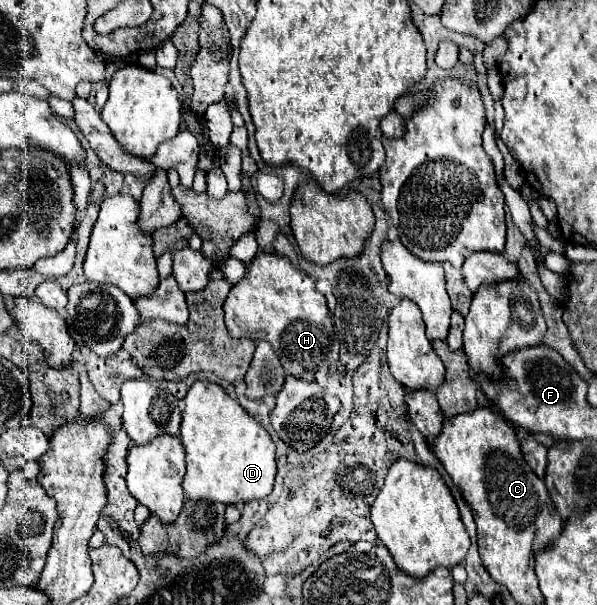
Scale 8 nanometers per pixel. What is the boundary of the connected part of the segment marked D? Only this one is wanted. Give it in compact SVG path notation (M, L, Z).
M197 380L183 398L181 442L187 450L183 490L189 498L241 504L267 498L275 482L275 444L269 432L219 384Z

